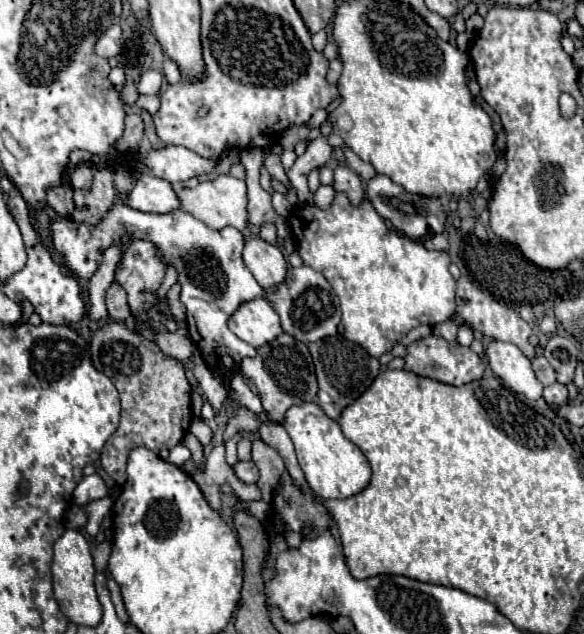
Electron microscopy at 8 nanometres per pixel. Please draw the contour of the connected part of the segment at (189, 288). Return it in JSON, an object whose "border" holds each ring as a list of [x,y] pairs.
{"border":[[[118,201],[98,227],[80,225],[74,221],[56,219],[52,221],[52,239],[56,251],[66,257],[66,267],[72,275],[80,279],[90,279],[100,263],[104,249],[120,239],[122,233],[130,233],[134,239],[150,239],[162,253],[166,265],[176,265],[178,281],[182,285],[180,299],[186,305],[186,323],[192,341],[198,345],[204,361],[214,367],[222,377],[240,367],[242,359],[254,357],[256,349],[246,341],[238,339],[228,329],[228,319],[234,311],[256,297],[264,297],[264,289],[256,283],[248,267],[244,265],[244,235],[234,227],[224,227],[220,231],[210,229],[190,213],[176,209],[166,215],[142,213]]]}

